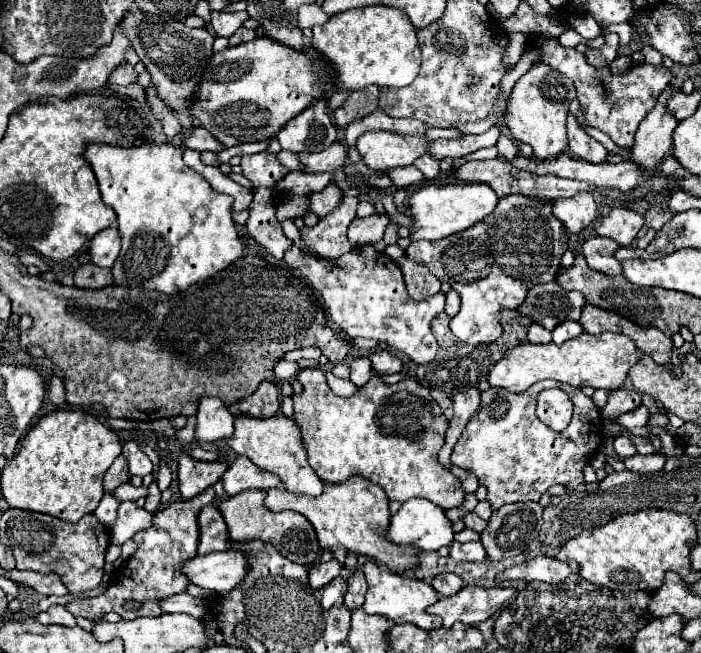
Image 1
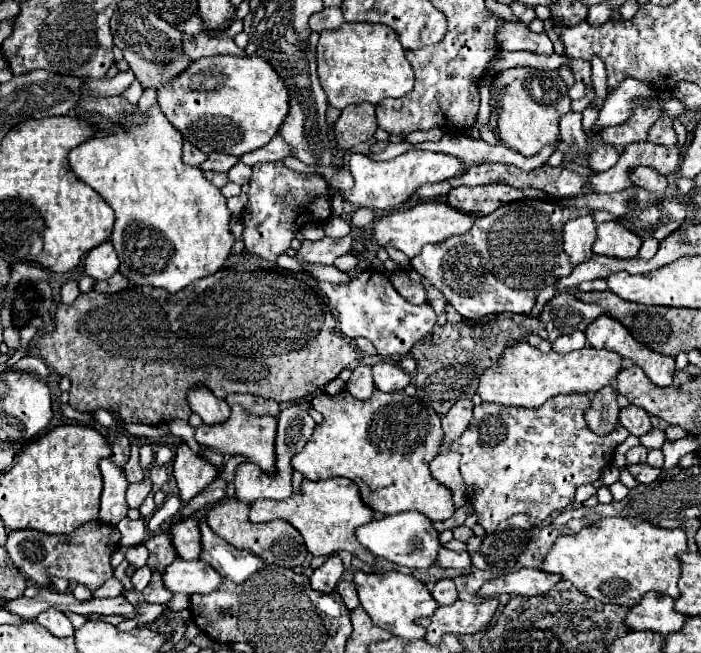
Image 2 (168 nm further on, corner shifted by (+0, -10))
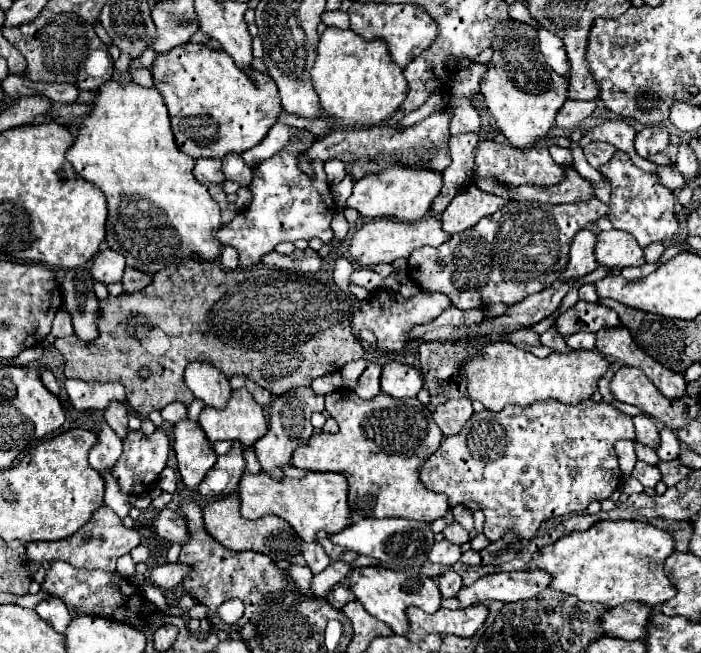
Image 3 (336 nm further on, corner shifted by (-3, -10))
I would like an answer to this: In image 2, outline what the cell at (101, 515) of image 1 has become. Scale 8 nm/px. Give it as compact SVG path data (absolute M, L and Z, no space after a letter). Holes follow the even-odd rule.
M110 458L100 460L100 472L104 478L100 520L104 524L116 526L122 518L126 518L126 512L128 512L128 504L126 504L128 480L124 476L124 470L116 468L116 464L112 464Z

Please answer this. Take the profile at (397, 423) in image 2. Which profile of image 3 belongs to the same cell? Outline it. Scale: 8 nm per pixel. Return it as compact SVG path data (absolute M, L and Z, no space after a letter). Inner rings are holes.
M341 388L325 396L325 410L331 412L331 418L337 422L339 432L313 434L307 446L301 446L295 450L295 456L291 462L295 468L343 474L349 482L349 506L351 510L363 516L375 516L375 518L399 516L399 518L411 518L421 522L435 522L437 518L443 518L449 512L447 496L427 490L423 482L419 480L419 468L423 466L425 458L439 448L443 438L427 406L423 406L417 398L393 398L385 392L379 392L371 400L363 400L355 396L353 390Z

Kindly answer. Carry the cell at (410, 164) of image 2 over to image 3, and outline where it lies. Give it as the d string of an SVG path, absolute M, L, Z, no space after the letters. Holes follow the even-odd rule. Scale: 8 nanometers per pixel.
M393 164L387 170L381 170L377 174L369 174L357 180L353 186L353 194L347 198L345 206L355 208L359 214L369 218L395 216L401 222L417 222L429 212L431 202L439 194L441 186L443 186L441 172L433 172L433 170L417 168L417 166Z

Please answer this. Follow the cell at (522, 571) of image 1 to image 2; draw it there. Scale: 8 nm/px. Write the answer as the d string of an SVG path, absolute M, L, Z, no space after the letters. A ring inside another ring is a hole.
M522 568L518 572L494 578L486 582L480 592L490 596L496 594L510 594L510 596L538 596L548 592L554 584L558 584L562 578L556 574L548 574L544 570L534 570L534 568Z

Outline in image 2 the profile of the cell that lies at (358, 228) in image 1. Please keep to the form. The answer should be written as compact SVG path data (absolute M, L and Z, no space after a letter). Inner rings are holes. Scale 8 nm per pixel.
M350 236L340 240L322 238L318 242L304 240L300 250L296 252L296 258L298 262L308 262L308 264L332 264L338 256L350 252L350 244L352 244Z

